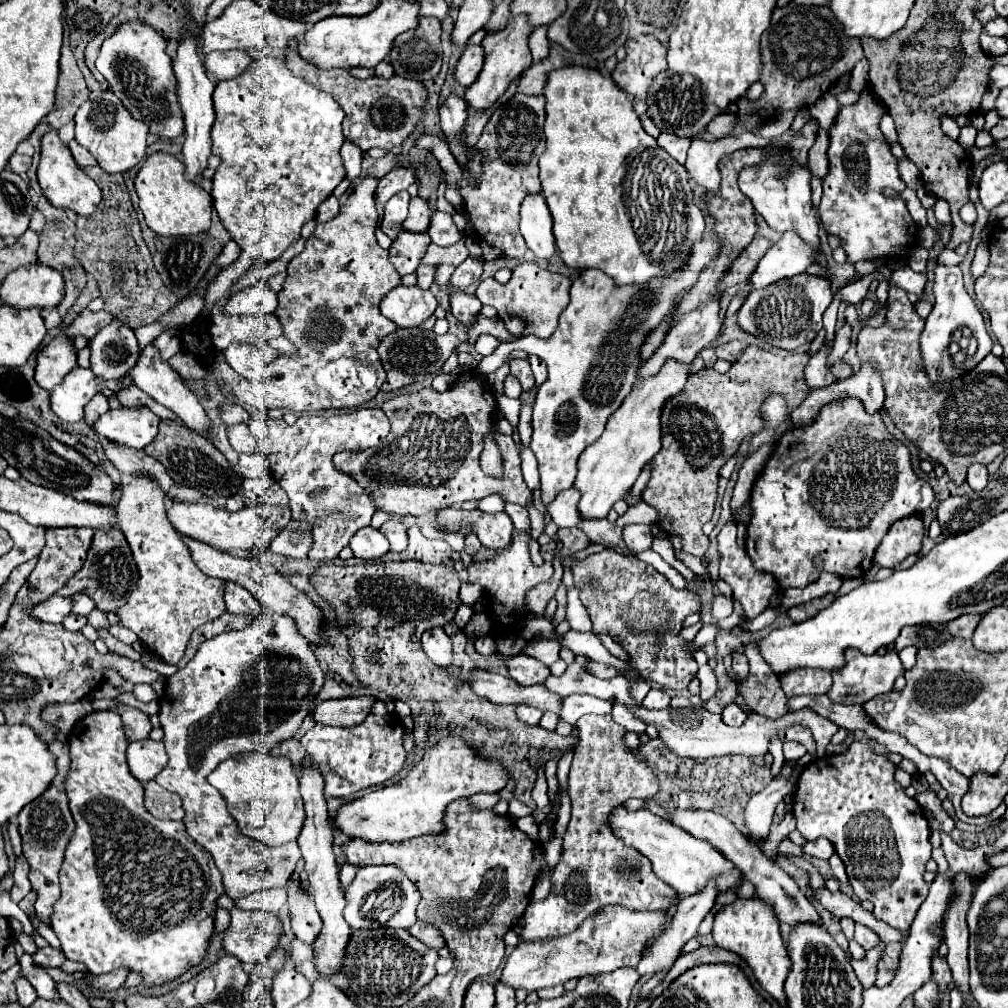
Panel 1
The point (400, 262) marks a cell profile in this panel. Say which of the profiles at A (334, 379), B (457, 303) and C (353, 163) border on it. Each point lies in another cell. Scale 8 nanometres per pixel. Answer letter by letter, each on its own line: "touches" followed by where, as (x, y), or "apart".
A: touches (393, 264)
B: apart
C: apart

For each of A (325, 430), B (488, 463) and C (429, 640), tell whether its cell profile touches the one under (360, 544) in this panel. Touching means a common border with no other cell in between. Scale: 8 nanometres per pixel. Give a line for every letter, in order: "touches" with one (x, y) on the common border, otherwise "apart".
A: touches (355, 533)
B: apart
C: apart

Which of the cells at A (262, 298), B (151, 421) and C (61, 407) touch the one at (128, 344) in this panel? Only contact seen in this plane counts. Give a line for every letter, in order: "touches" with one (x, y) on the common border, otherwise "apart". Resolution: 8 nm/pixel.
A: apart
B: apart
C: touches (93, 372)

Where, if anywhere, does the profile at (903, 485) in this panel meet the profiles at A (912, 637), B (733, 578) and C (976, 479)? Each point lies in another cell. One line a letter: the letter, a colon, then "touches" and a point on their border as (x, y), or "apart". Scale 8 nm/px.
A: apart
B: touches (762, 571)
C: apart

